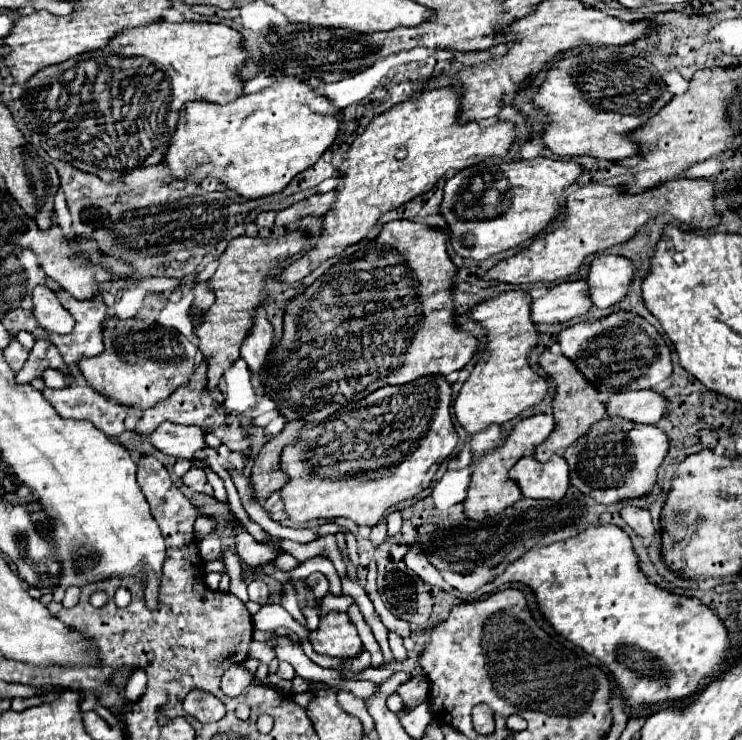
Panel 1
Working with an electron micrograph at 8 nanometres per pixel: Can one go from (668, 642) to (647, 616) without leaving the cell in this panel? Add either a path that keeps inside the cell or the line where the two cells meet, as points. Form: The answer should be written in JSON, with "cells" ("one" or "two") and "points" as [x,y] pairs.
{"cells":"one","points":[[666,623]]}

